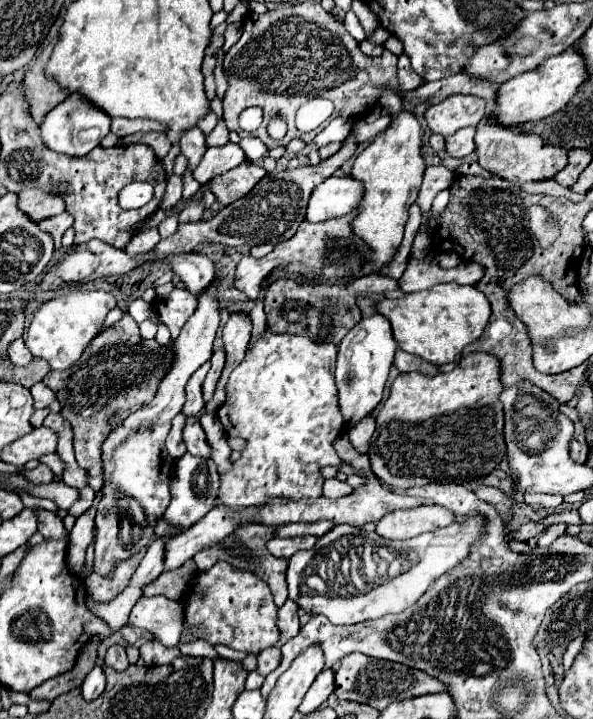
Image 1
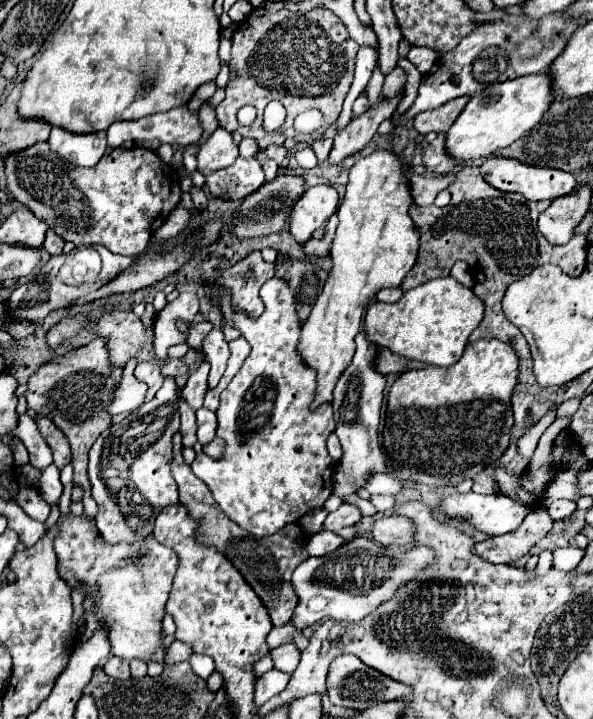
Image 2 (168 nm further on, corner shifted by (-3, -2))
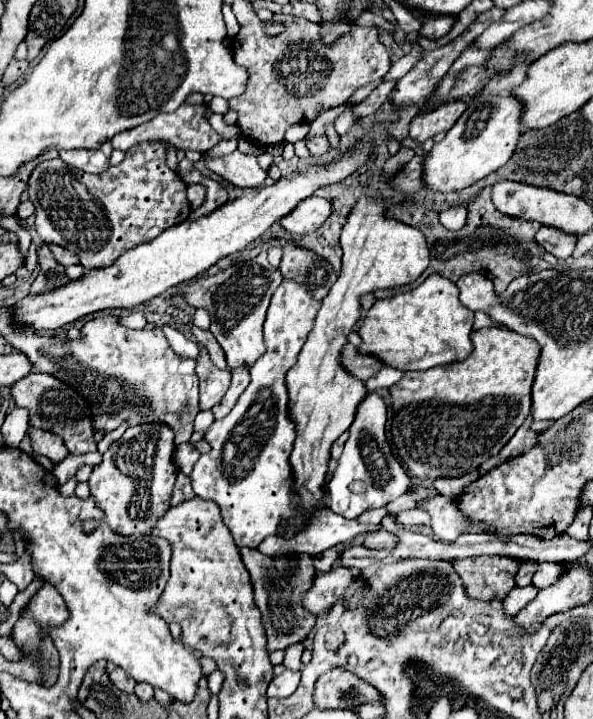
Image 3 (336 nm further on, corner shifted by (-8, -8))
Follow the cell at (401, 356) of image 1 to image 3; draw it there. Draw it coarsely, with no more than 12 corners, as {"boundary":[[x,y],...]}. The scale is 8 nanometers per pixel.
{"boundary":[[354,345],[342,351],[344,367],[358,379],[368,381],[384,363],[362,355]]}

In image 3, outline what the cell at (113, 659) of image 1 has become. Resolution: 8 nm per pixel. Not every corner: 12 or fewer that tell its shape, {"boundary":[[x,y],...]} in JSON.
{"boundary":[[124,669],[110,671],[110,681],[126,693],[134,693],[134,681]]}

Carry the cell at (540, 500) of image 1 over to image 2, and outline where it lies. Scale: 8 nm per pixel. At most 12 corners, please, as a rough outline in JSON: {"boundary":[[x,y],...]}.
{"boundary":[[567,499],[553,501],[547,511],[555,521],[569,517],[575,503]]}

